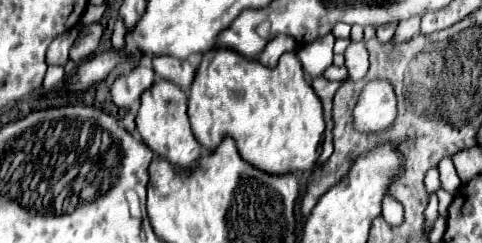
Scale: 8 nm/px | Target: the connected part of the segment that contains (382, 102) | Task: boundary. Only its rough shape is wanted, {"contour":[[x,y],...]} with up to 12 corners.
{"contour":[[388,80],[364,84],[352,110],[354,130],[380,134],[398,116]]}

